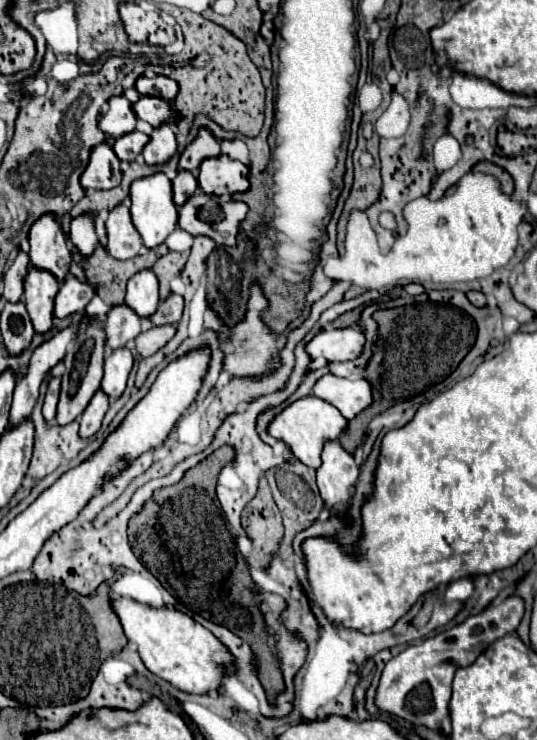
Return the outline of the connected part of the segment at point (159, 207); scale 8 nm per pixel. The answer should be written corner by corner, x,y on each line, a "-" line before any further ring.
157,173
147,179
139,179
131,185
131,201
133,201
133,205
131,205
133,223
143,239
143,245
149,249
161,245
175,231
177,219
179,219
177,205
171,197
171,181
163,173

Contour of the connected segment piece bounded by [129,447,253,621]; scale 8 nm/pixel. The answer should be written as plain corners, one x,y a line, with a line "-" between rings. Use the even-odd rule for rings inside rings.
221,447
191,469
183,481
157,491
129,525
129,543
139,561
181,605
209,621
215,621
211,613
219,613
219,599
227,599
227,603
235,605
245,603
253,587
253,583
245,583
245,579
235,583
235,565
229,565
235,563
235,537
227,531
225,515
215,493
219,471
233,459
235,449
-
221,555
225,559
219,559

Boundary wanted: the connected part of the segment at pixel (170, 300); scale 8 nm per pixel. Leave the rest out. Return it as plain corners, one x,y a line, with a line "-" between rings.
171,295
159,303
157,313
149,319
153,325
177,325
183,315
183,297

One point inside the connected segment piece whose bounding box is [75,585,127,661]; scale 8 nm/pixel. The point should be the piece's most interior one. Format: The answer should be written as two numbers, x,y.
109,635

